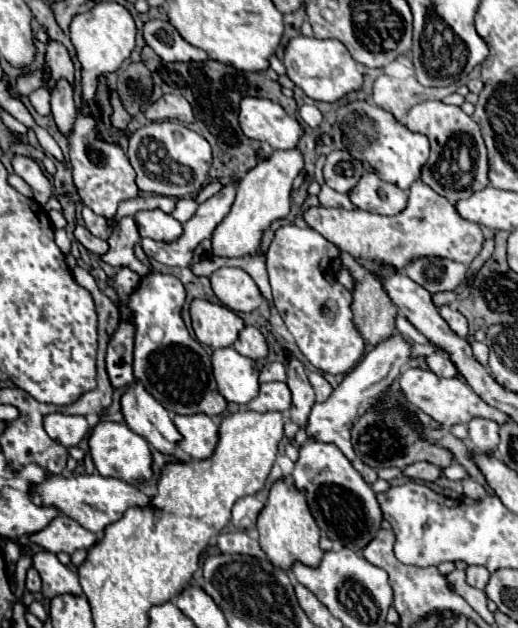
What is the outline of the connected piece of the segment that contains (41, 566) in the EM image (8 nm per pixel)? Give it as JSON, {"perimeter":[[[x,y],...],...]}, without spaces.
{"perimeter":[[[50,551],[34,553],[32,561],[34,561],[32,565],[38,569],[38,573],[42,577],[46,599],[54,599],[58,595],[78,597],[82,593],[78,575],[74,571],[70,571],[66,565],[62,565],[54,553],[50,553]]]}

